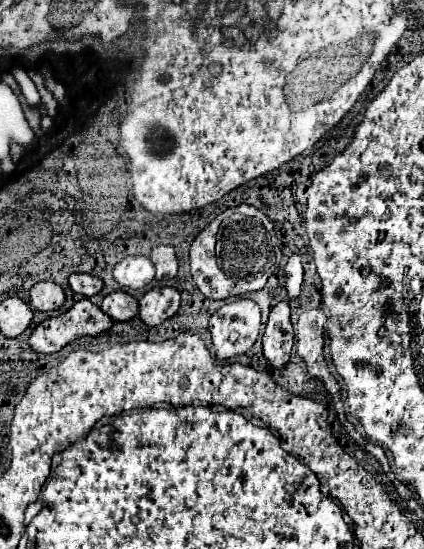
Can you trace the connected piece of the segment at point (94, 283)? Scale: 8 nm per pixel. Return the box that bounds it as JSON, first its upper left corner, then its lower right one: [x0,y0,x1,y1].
[68,272,102,298]

